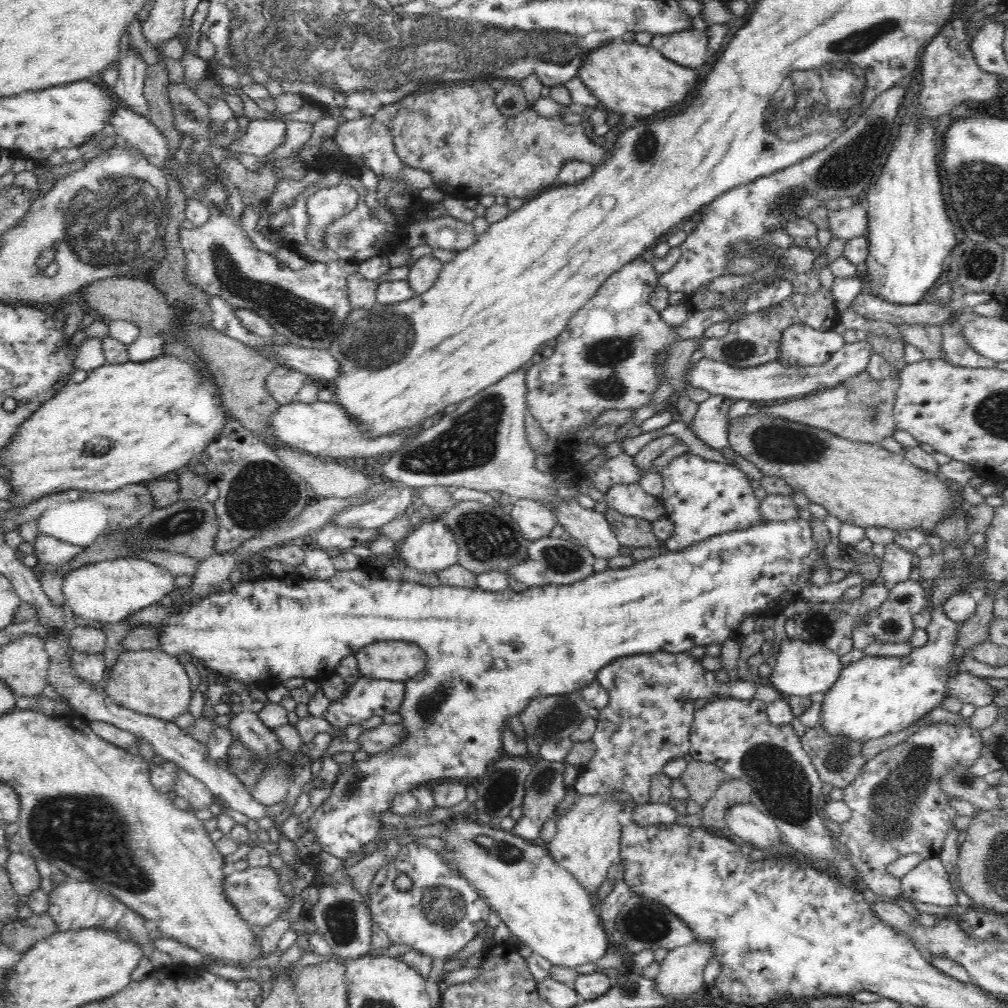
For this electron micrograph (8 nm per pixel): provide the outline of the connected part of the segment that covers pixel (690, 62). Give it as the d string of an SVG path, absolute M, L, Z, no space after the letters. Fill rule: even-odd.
M690 27L677 33L653 35L650 45L668 61L696 70L710 55L708 38L708 31Z

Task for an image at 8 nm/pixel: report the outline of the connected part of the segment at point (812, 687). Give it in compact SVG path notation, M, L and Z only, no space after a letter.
M787 638L780 643L781 647L777 653L776 665L766 679L769 685L788 695L807 697L810 697L811 694L820 694L820 692L824 694L832 686L835 686L844 667L840 662L839 654L816 642Z

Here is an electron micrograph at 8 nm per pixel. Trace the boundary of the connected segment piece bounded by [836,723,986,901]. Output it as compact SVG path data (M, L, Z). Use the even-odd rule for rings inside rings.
M949 723L921 727L905 741L881 751L860 770L860 774L850 786L843 788L843 801L851 808L851 817L841 825L841 834L837 843L849 849L849 858L854 868L862 876L870 895L880 899L900 899L903 894L901 878L895 878L886 868L906 854L918 854L927 861L937 859L944 846L946 837L954 828L958 812L952 809L949 798L942 785L940 776L952 764L963 764L972 768L974 762L984 753L986 746L982 743L980 730L967 726L957 727Z

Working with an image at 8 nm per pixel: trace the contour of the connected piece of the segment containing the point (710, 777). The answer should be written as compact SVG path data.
M694 759L687 764L680 778L680 781L688 789L691 799L701 807L714 796L720 782L726 782L726 780L729 778L721 768Z

